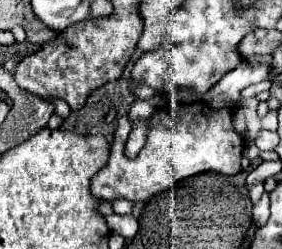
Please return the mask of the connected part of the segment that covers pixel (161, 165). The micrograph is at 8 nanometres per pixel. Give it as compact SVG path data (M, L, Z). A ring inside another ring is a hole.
M197 101L193 103L193 109L189 105L183 105L181 111L177 111L177 125L175 129L165 129L165 111L157 111L151 115L151 119L147 121L147 141L143 145L143 149L139 151L139 155L135 159L127 159L123 149L125 149L125 143L129 139L129 133L133 129L131 125L131 119L129 117L121 117L117 121L117 129L115 129L115 135L113 135L113 143L111 143L111 155L109 155L109 161L107 165L91 179L91 193L93 197L101 199L101 201L115 201L115 199L129 199L133 203L139 203L139 201L147 201L151 199L153 195L169 189L175 181L181 181L181 179L187 179L191 175L197 175L197 173L203 173L203 171L217 171L217 173L223 173L223 175L235 175L241 171L241 155L243 155L243 147L245 147L245 141L243 137L233 129L231 125L231 109L229 107L223 107L223 109L211 109L207 107L205 103Z

